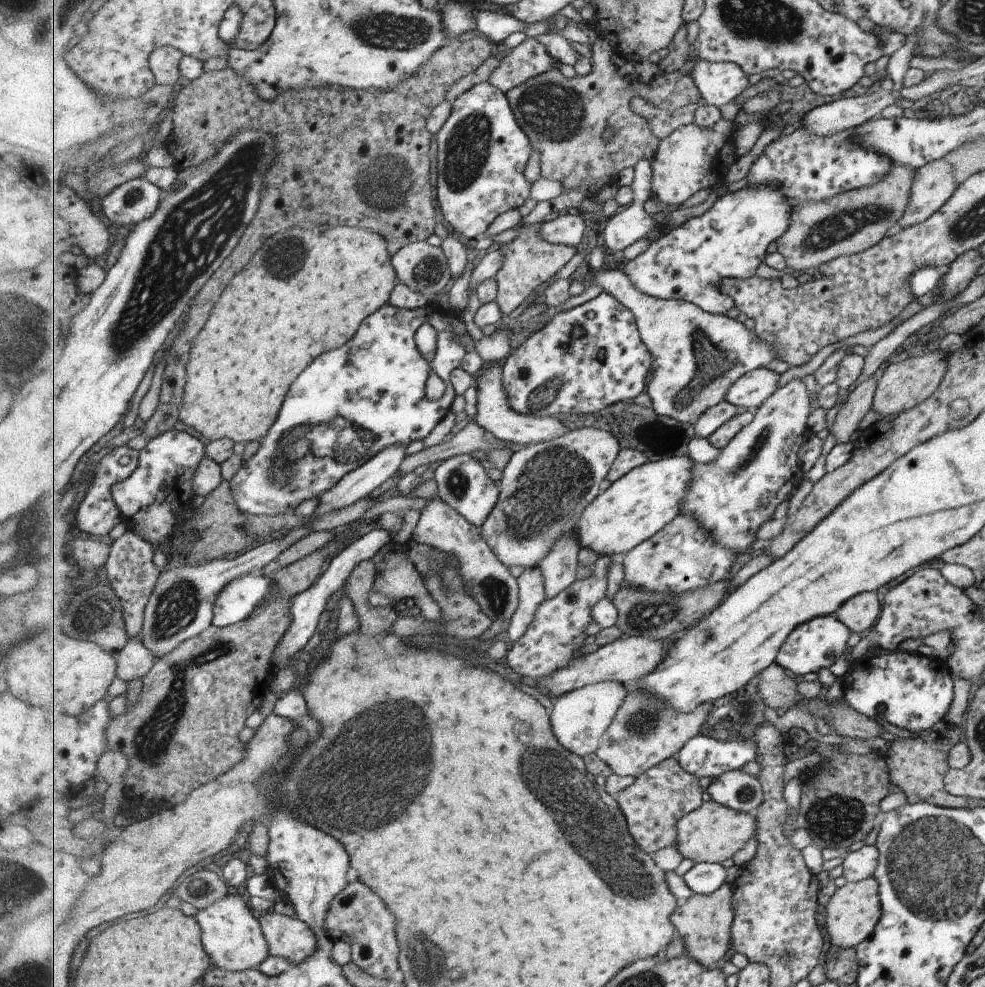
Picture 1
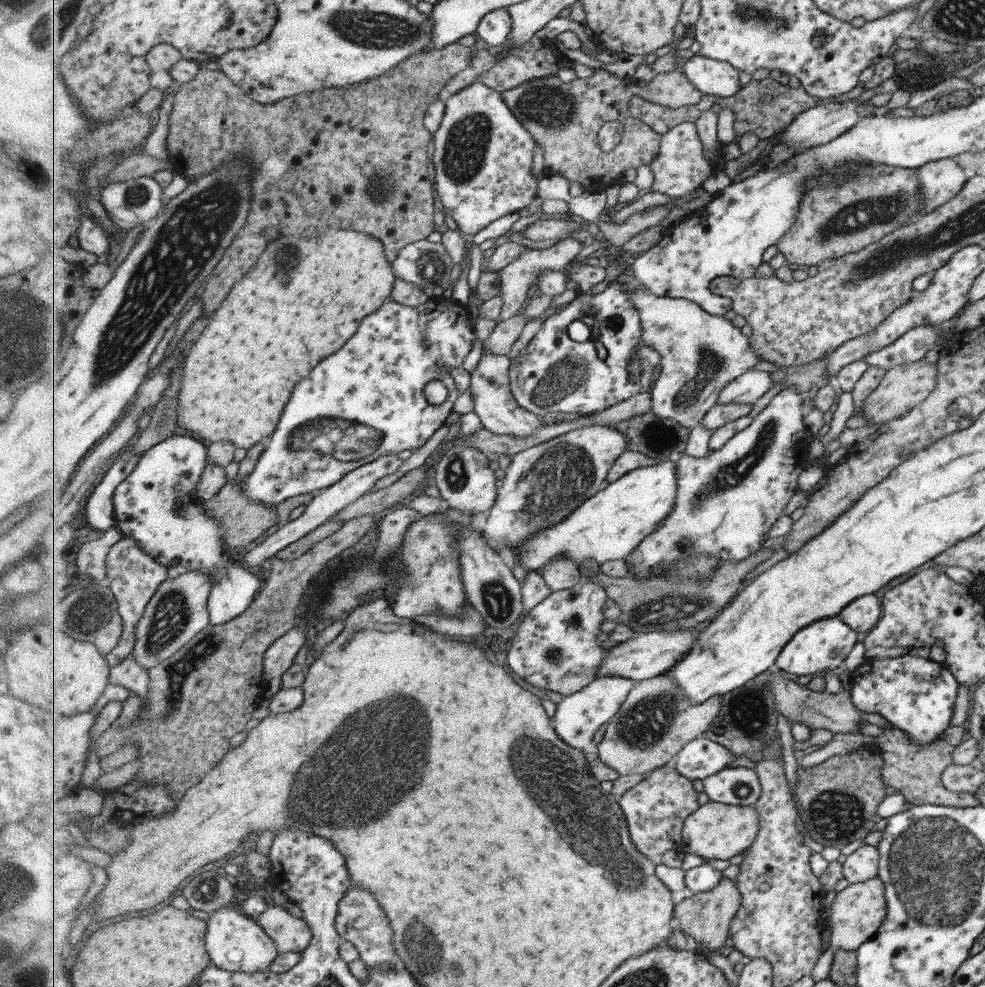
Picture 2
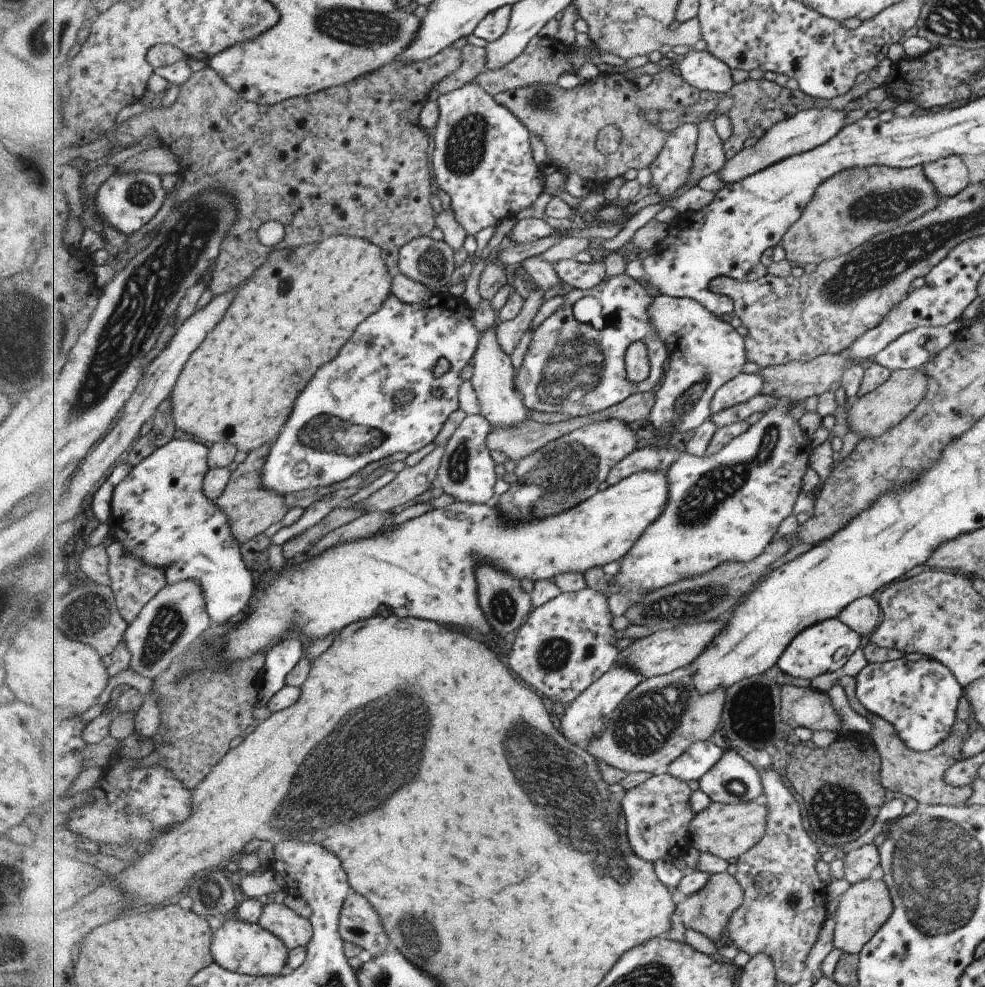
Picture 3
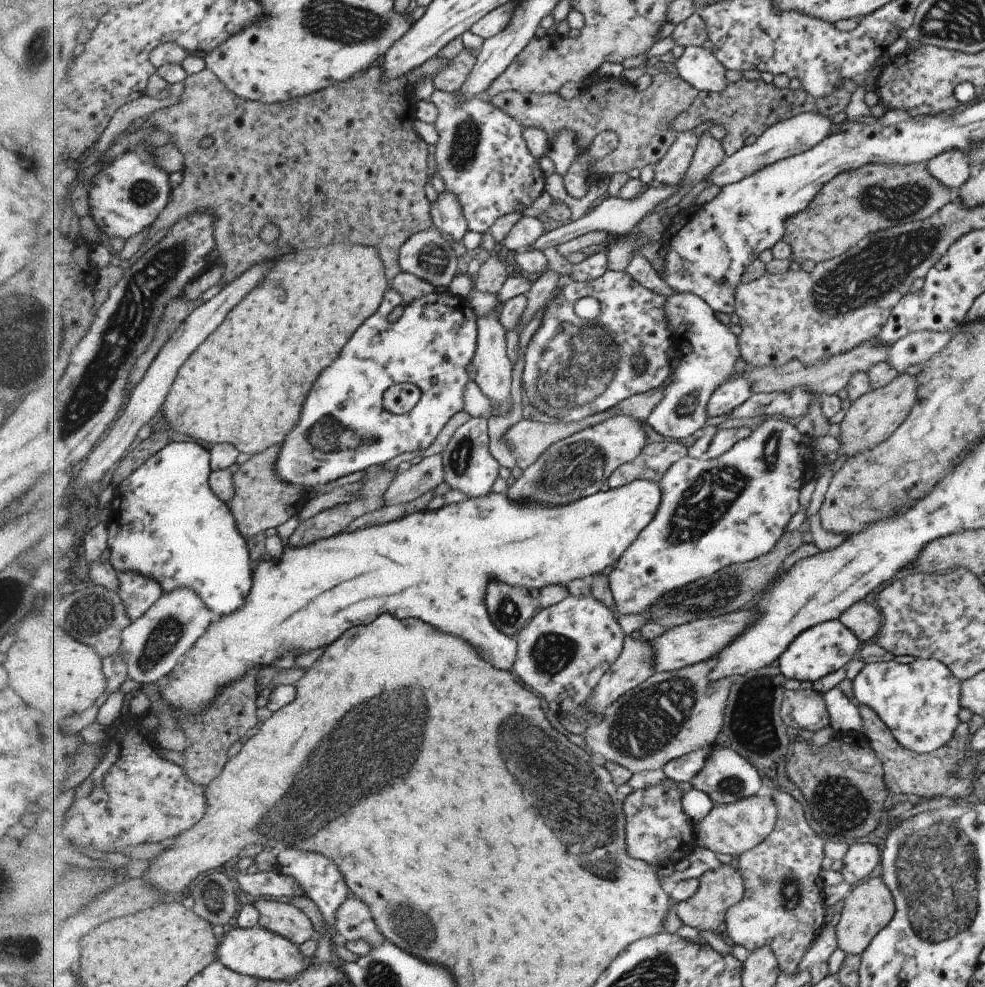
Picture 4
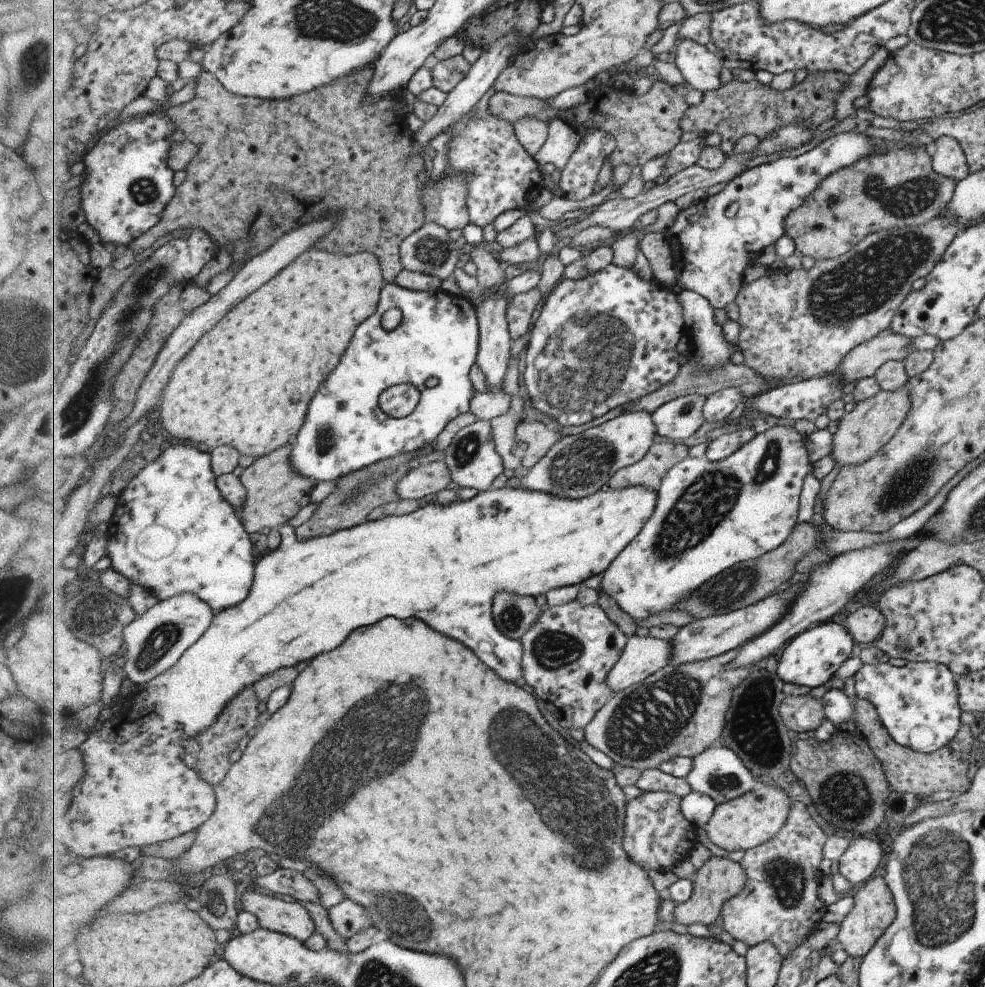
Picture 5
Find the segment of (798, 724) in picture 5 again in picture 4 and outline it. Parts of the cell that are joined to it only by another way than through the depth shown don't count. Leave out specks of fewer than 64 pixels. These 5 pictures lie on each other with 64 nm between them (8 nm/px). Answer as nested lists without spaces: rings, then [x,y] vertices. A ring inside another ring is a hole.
[[[813,689],[799,692],[787,690],[781,712],[785,724],[796,730],[807,729],[815,732],[829,726],[822,693]]]

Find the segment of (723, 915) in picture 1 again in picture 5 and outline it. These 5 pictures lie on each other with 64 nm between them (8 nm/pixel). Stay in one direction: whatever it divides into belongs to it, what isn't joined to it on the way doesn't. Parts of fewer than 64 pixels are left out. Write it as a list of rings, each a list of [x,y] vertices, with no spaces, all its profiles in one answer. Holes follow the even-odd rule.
[[[711,855],[710,859],[695,872],[693,877],[695,888],[691,900],[676,904],[673,921],[685,926],[692,923],[711,926],[722,915],[724,904],[745,888],[747,879],[746,868],[740,862],[733,862],[728,857]]]

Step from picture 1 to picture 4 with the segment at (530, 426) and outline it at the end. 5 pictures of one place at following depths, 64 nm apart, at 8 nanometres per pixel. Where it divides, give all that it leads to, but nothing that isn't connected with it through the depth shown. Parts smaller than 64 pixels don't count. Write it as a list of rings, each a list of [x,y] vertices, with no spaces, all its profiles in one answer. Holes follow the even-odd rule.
[[[496,305],[492,311],[478,318],[478,352],[474,356],[476,366],[475,382],[479,388],[496,402],[495,415],[505,413],[510,409],[511,389],[513,382],[513,364],[507,354],[507,330],[501,322],[500,306]]]

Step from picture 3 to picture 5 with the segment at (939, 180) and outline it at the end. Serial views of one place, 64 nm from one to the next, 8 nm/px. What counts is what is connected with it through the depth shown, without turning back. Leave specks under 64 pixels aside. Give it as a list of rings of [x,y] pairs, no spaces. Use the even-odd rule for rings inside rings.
[[[939,135],[932,140],[931,168],[940,175],[960,181],[968,175],[966,160],[959,143],[949,135]]]

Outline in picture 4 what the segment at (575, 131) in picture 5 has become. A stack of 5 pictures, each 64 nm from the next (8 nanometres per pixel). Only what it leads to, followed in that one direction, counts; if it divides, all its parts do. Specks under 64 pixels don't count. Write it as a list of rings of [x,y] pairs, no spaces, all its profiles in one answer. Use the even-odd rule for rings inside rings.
[[[563,129],[553,135],[544,156],[547,156],[554,163],[557,173],[565,174],[578,156],[575,132]]]

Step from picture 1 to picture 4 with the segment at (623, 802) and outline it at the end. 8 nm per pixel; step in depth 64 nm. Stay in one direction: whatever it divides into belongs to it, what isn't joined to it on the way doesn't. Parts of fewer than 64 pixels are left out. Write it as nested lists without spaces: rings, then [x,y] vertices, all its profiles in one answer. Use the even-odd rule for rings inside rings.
[[[673,780],[634,790],[623,798],[626,812],[626,845],[632,857],[648,862],[653,868],[663,868],[687,858],[697,844],[695,822],[683,808],[684,793]]]

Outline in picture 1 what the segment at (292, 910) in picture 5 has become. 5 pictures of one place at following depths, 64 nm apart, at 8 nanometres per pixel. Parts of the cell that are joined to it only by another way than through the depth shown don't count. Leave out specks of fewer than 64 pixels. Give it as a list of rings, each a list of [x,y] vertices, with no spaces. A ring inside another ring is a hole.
[[[273,910],[260,914],[259,919],[263,932],[270,942],[270,956],[289,959],[293,966],[306,961],[317,950],[318,938],[314,929],[298,916],[292,917]]]

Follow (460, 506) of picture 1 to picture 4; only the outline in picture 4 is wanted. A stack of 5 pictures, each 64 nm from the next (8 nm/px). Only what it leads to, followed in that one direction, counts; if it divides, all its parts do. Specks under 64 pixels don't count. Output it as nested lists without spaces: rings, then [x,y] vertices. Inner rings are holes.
[[[471,417],[467,422],[458,427],[449,440],[448,445],[443,450],[445,483],[447,483],[451,489],[458,489],[467,493],[469,498],[490,495],[495,480],[499,478],[502,464],[493,456],[493,453],[489,450],[489,446],[491,446],[491,437],[487,419]]]

